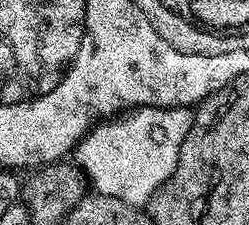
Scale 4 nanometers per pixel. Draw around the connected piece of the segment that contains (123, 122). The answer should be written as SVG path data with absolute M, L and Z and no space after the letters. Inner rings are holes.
M185 105L171 109L139 107L95 125L78 142L73 160L95 194L145 206L150 196L172 175L193 118L193 112Z

